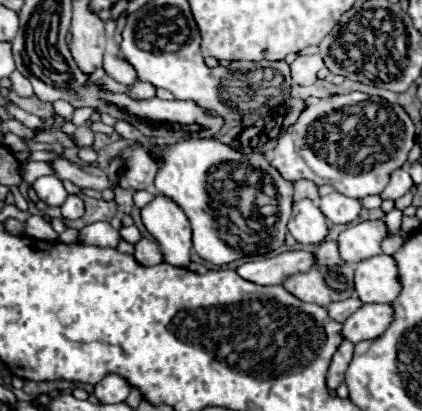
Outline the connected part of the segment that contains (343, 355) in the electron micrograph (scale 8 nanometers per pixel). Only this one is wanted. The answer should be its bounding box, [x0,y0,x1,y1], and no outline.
[327,340,355,390]

